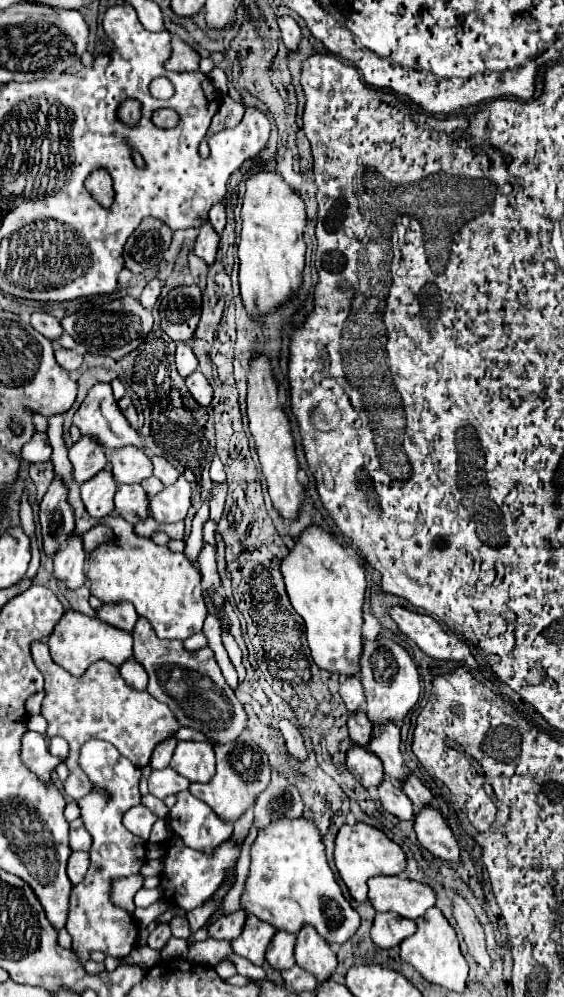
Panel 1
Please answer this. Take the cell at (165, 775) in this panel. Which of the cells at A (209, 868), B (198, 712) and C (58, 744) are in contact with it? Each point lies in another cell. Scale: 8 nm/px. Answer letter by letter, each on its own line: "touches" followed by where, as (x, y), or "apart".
A: apart
B: apart
C: apart

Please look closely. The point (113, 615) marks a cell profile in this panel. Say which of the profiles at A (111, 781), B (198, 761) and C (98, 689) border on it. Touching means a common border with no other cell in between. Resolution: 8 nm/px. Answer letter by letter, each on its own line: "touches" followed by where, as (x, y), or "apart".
A: apart
B: apart
C: apart

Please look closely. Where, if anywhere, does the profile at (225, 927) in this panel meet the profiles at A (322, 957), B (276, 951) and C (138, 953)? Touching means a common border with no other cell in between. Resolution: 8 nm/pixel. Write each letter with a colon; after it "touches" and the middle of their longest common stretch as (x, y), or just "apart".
A: apart
B: apart
C: apart

